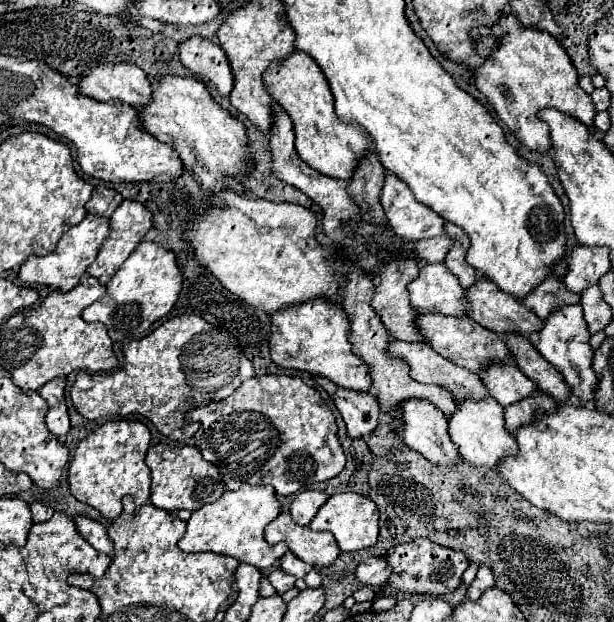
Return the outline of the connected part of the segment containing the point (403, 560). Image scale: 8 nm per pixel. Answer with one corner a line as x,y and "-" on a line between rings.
418,538
410,544
400,544
388,552
388,566
392,568
392,576
388,584
384,586
384,592
376,594
374,600
382,596
390,596
392,592
406,592
406,594
428,594
428,596
442,596
448,592
454,592
460,582
462,574
468,568
468,558
458,552
444,548
440,544
434,544
428,538

